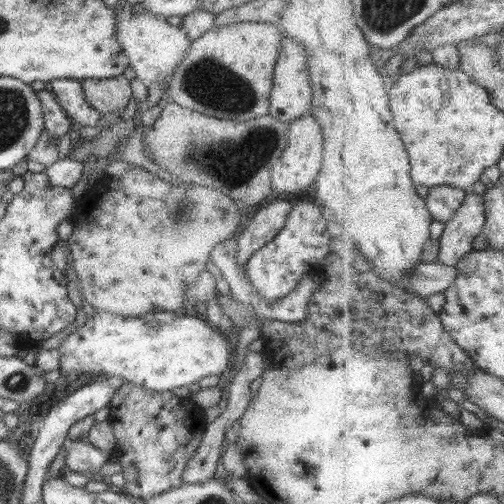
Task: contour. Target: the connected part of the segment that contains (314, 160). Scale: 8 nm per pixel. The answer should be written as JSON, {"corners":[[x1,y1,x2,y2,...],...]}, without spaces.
{"corners":[[312,112,293,120,290,123,290,131,288,131,288,145,271,170,272,188,288,195,294,194,294,192,310,192,318,174,321,173,323,154,324,135,322,135,322,127]]}

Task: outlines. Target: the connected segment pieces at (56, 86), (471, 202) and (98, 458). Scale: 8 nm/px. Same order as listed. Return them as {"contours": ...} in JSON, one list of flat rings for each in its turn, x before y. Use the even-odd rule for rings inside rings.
{"contours":[[[56,78,49,84,50,90,55,94,60,106,71,120,78,122,80,126,98,124,102,114,86,101,82,81,74,78]],[[471,193,466,195,462,209,447,222,444,236,441,238,442,248,438,262,457,266,474,252,476,238,484,233,488,222,484,194]],[[66,440,65,444,63,445,63,448,67,449,67,452,65,452,66,455,66,465,65,470,69,472,77,472,81,474,91,475,94,472,95,477,95,471,100,471,101,468,109,462,109,454,104,453,103,451,100,451,99,449,96,449,90,442,82,441,82,440,76,440,76,441,68,441]]]}

